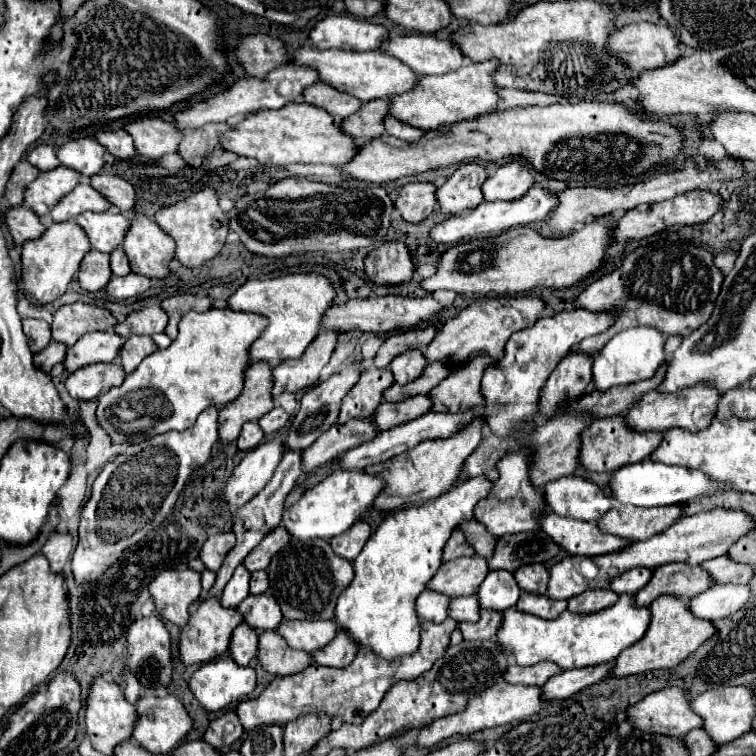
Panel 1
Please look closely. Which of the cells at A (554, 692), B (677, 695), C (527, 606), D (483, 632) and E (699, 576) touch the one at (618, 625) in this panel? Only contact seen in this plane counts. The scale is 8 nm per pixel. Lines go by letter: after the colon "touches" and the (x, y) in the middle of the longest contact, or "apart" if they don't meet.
A: touches (587, 666)
B: apart
C: touches (537, 615)
D: touches (499, 626)
E: touches (636, 605)

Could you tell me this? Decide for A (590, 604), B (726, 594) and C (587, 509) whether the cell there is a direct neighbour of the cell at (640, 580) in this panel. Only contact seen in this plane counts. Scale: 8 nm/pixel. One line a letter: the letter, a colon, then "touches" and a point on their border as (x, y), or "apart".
A: touches (613, 590)
B: apart
C: apart

